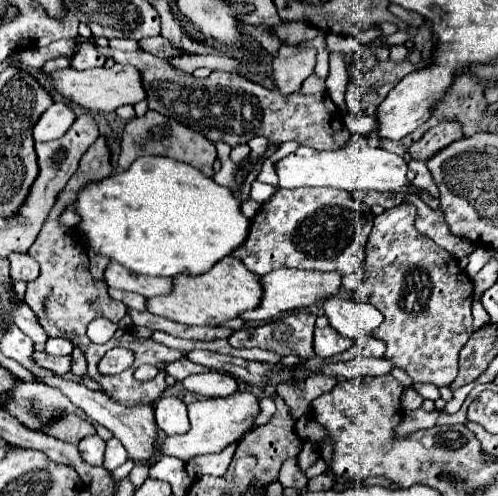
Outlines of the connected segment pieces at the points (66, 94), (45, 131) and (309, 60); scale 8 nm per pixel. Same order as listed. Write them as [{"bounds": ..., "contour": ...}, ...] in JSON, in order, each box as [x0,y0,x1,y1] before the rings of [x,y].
[{"bounds":[44,65,146,113],"contour":[[[114,65],[112,69],[100,67],[100,69],[86,69],[86,71],[76,71],[72,67],[68,67],[68,69],[44,73],[44,75],[50,79],[52,87],[64,99],[68,99],[68,101],[72,101],[72,103],[76,103],[88,111],[110,113],[110,111],[116,111],[118,107],[122,107],[126,103],[134,105],[134,103],[146,99],[144,87],[140,85],[140,71],[132,69],[132,65]]]},{"bounds":[34,103,76,143],"contour":[[[54,103],[50,109],[40,117],[40,121],[34,125],[34,141],[44,143],[52,139],[60,139],[68,127],[74,123],[76,115],[66,103]]]},{"bounds":[272,45,316,95],"contour":[[[280,45],[278,55],[274,57],[272,83],[282,95],[298,93],[302,81],[312,75],[316,65],[316,49],[300,45]]]}]

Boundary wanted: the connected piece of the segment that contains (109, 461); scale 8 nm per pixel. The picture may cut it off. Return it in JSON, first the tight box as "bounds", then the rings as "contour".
{"bounds":[104,437,128,471],"contour":[[[112,437],[110,441],[106,441],[106,451],[104,451],[104,465],[106,465],[106,469],[114,471],[126,459],[128,459],[128,453],[126,453],[124,445],[116,437]]]}

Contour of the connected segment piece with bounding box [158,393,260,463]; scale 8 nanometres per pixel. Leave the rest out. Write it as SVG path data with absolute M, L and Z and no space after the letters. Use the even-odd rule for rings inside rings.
M234 393L228 397L218 397L218 399L200 399L188 405L188 419L190 419L190 429L184 435L178 437L160 437L158 439L158 453L178 457L180 461L190 461L192 457L206 455L206 453L218 453L226 445L238 441L250 427L254 417L258 415L258 399L254 393Z

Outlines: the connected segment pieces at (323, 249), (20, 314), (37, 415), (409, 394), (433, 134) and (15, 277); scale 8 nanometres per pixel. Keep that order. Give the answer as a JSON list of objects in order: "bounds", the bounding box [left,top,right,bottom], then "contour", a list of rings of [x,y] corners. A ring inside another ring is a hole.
[{"bounds":[232,189,374,277],"contour":[[[280,189],[250,221],[250,233],[244,245],[232,255],[258,277],[280,267],[338,271],[340,275],[350,275],[360,271],[366,259],[364,247],[372,231],[372,219],[374,215],[370,207],[342,189]]]},{"bounds":[12,299,48,343],"contour":[[[12,299],[12,303],[16,305],[12,309],[12,319],[14,323],[34,341],[34,343],[46,343],[48,337],[44,333],[44,329],[38,323],[38,317],[32,313],[32,309],[28,309],[28,305],[20,305],[18,299]]]},{"bounds":[4,383,68,431],"contour":[[[18,383],[4,409],[26,427],[42,431],[48,417],[68,413],[68,397],[60,389],[44,383]]]},{"bounds":[402,387,422,411],"contour":[[[408,387],[408,389],[404,389],[404,395],[402,395],[402,407],[404,407],[404,411],[414,411],[414,409],[418,409],[420,405],[422,405],[422,397],[412,389],[412,387]]]},{"bounds":[408,123,462,161],"contour":[[[440,123],[438,127],[430,129],[424,133],[424,137],[420,141],[416,141],[408,151],[412,155],[412,159],[420,159],[420,161],[428,161],[432,155],[436,155],[438,151],[442,151],[444,147],[448,147],[450,143],[462,139],[462,127],[460,123]]]},{"bounds":[10,253,40,281],"contour":[[[12,253],[10,255],[10,277],[12,281],[34,281],[40,273],[40,267],[36,261],[26,253]]]}]

